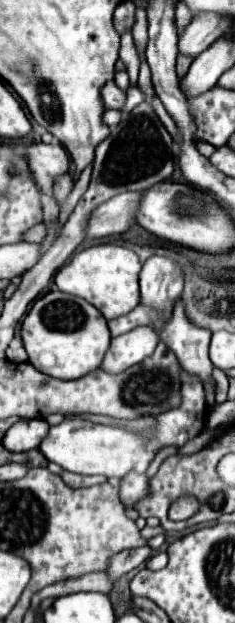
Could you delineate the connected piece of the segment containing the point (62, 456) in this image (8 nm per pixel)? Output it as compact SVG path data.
M180 370L182 378L182 402L180 406L166 410L156 416L156 424L146 432L134 434L124 428L112 428L102 424L92 424L76 418L66 418L62 424L52 426L44 442L40 444L40 452L46 456L48 462L62 466L74 474L104 474L108 478L124 478L128 472L144 474L158 454L158 450L166 446L184 446L192 438L196 438L204 426L208 416L208 406L204 400L202 380L196 374L186 374Z

